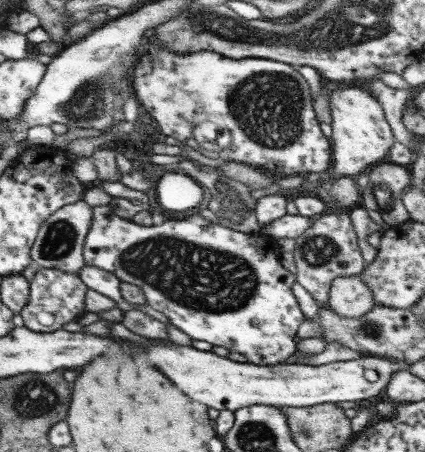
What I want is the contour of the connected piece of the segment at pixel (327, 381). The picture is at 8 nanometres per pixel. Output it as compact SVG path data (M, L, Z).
M149 345L151 359L193 399L215 407L215 410L237 411L249 406L310 407L323 403L344 401L361 403L373 401L387 386L391 374L407 370L406 361L392 357L362 355L358 359L334 361L318 366L308 364L284 364L262 366L249 362L232 361L213 351L200 351L181 345Z

